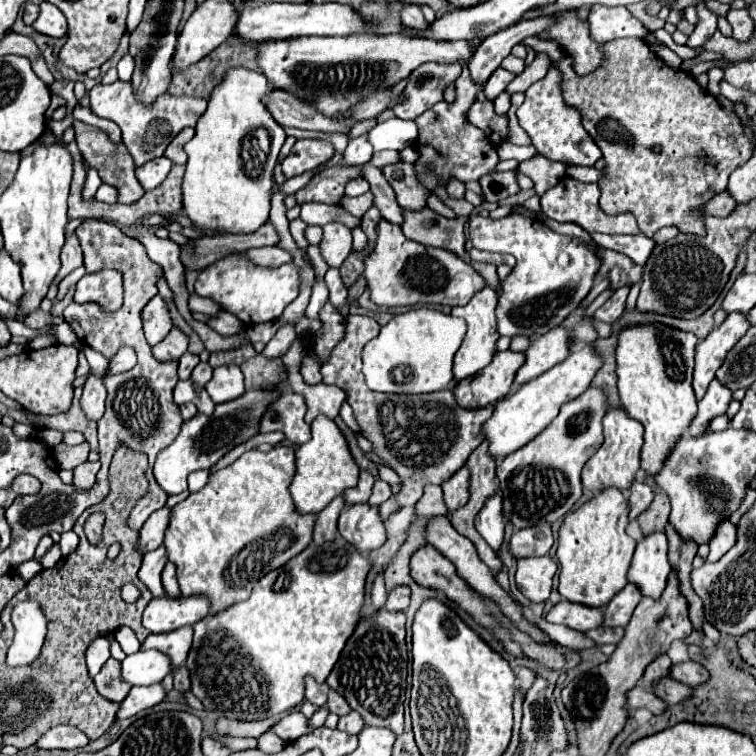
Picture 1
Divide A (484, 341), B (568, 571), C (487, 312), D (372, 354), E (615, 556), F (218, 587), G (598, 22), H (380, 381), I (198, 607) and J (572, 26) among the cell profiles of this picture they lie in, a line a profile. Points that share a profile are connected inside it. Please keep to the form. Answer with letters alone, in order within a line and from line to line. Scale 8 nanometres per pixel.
A C
B E
D H
F
G
I
J

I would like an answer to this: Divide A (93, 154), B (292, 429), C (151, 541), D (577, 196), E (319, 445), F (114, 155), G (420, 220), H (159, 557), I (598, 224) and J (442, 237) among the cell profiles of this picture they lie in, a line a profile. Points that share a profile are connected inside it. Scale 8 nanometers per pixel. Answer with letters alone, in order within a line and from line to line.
A F
B
C
D I
E
G J
H

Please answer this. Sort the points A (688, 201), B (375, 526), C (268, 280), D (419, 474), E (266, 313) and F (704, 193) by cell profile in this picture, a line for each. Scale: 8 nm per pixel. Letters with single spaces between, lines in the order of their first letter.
A F
B
C E
D

